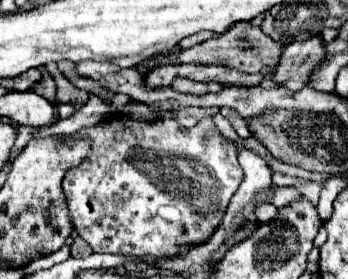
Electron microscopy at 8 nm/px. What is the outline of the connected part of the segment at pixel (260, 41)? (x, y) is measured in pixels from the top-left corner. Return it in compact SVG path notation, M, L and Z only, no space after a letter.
M244 22L244 24L234 24L228 32L220 34L218 38L210 38L194 48L188 48L188 50L182 50L178 54L172 54L168 58L162 58L160 64L166 64L166 62L202 62L202 64L224 64L228 68L236 68L240 72L246 72L246 74L256 74L256 72L262 72L262 70L268 70L266 78L260 82L260 86L264 88L276 88L278 84L272 80L276 68L278 68L278 62L280 62L280 56L282 56L282 50L284 46L282 44L276 44L274 40L268 40L268 36L264 36L262 28L258 26L252 26L250 22Z

